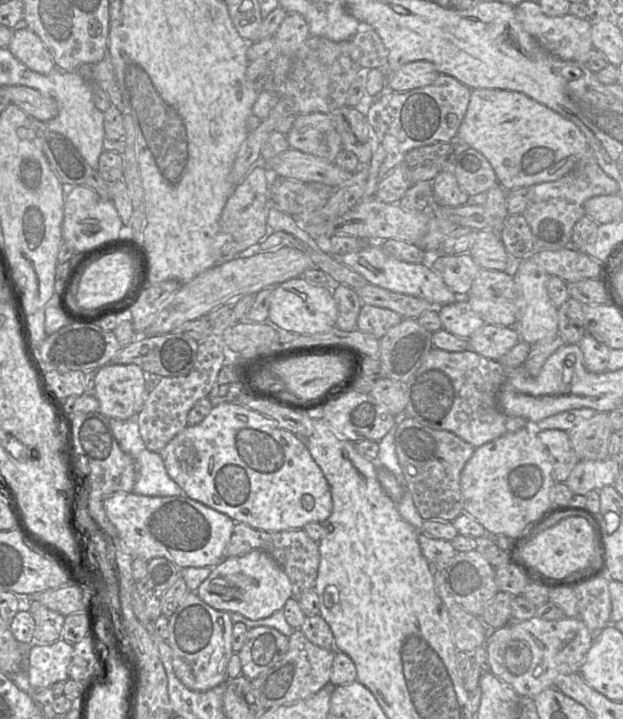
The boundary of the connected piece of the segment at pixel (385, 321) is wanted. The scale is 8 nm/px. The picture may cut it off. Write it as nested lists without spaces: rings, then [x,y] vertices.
[[[363,304],[357,319],[357,329],[380,340],[402,319],[399,314],[390,309]]]

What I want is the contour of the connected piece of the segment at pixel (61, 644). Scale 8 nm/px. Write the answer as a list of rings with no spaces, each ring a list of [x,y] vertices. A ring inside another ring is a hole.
[[[60,638],[52,644],[33,643],[27,651],[27,674],[31,686],[38,690],[69,679],[68,668],[73,645]]]

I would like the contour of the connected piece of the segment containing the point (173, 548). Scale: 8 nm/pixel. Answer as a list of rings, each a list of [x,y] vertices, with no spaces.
[[[117,491],[106,498],[104,509],[117,529],[123,547],[133,557],[147,561],[164,557],[179,569],[215,567],[225,557],[235,524],[229,516],[186,495],[143,496]]]

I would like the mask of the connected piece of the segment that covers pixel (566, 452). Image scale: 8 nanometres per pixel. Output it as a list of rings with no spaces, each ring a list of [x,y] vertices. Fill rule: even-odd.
[[[549,429],[536,432],[550,458],[555,482],[564,483],[580,461],[571,445],[567,431]]]

